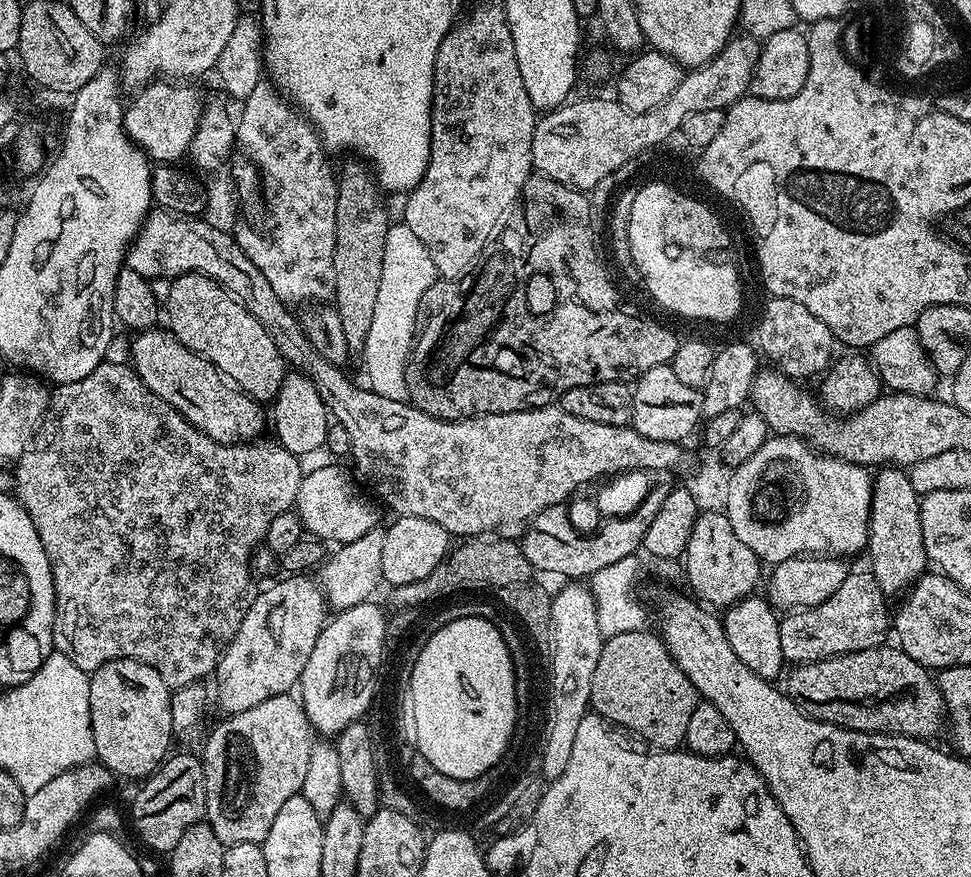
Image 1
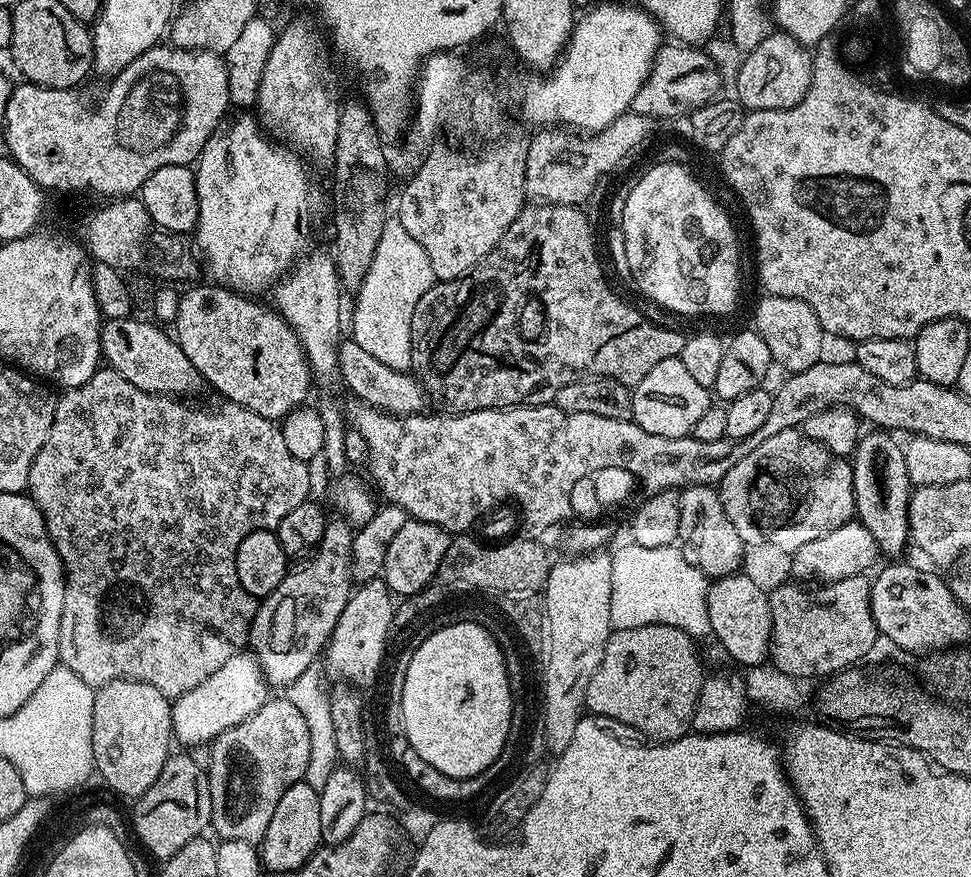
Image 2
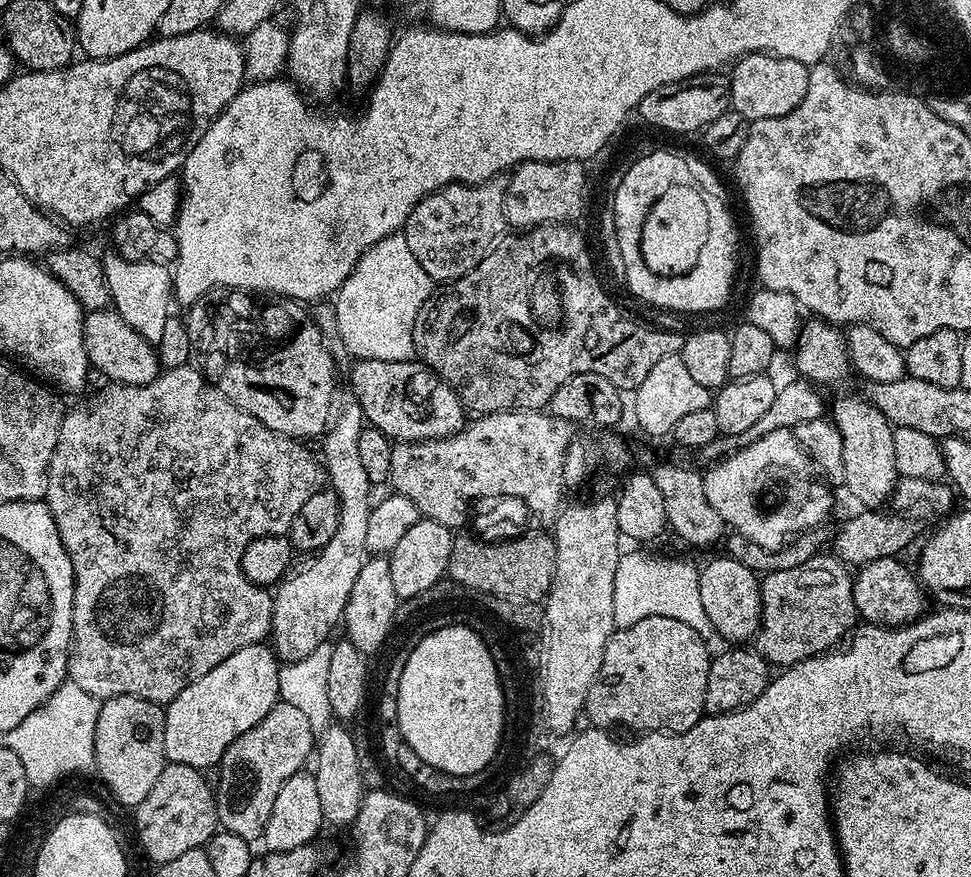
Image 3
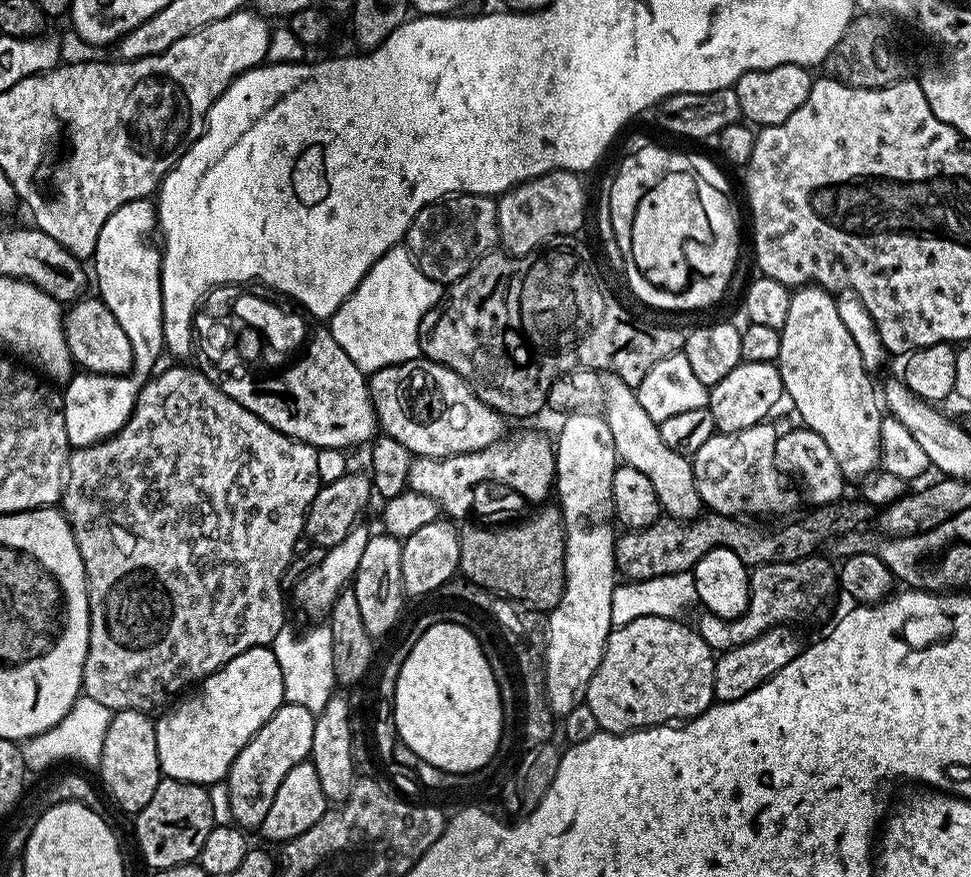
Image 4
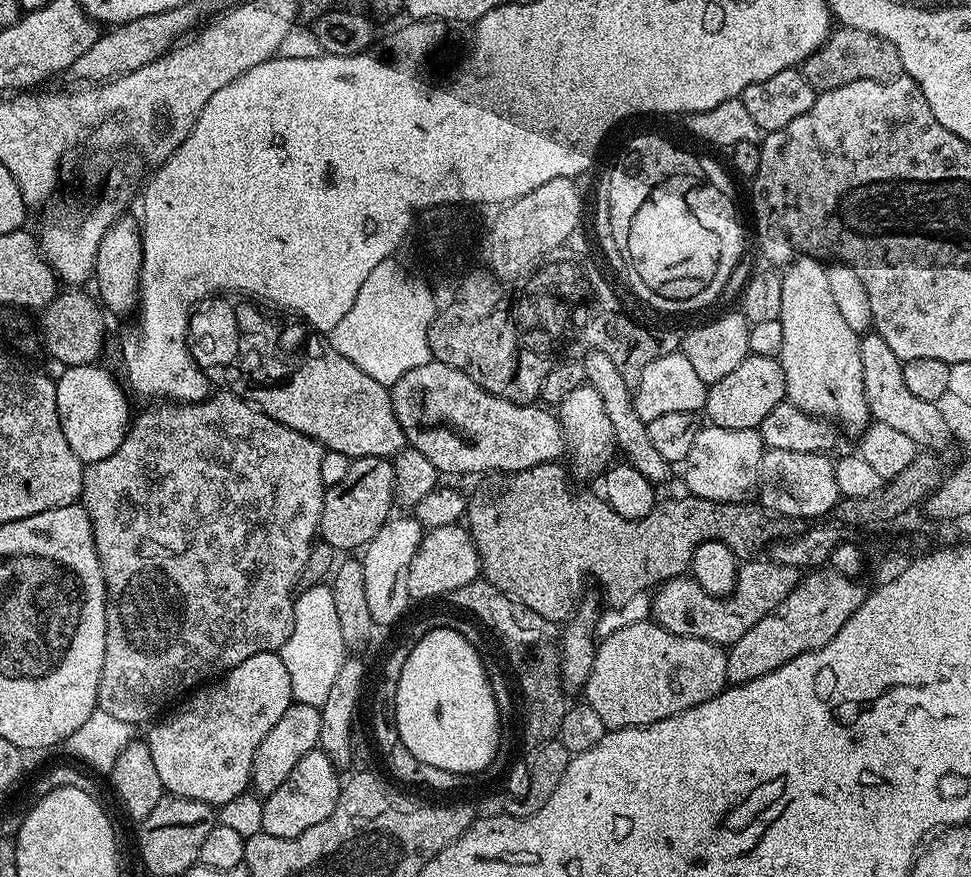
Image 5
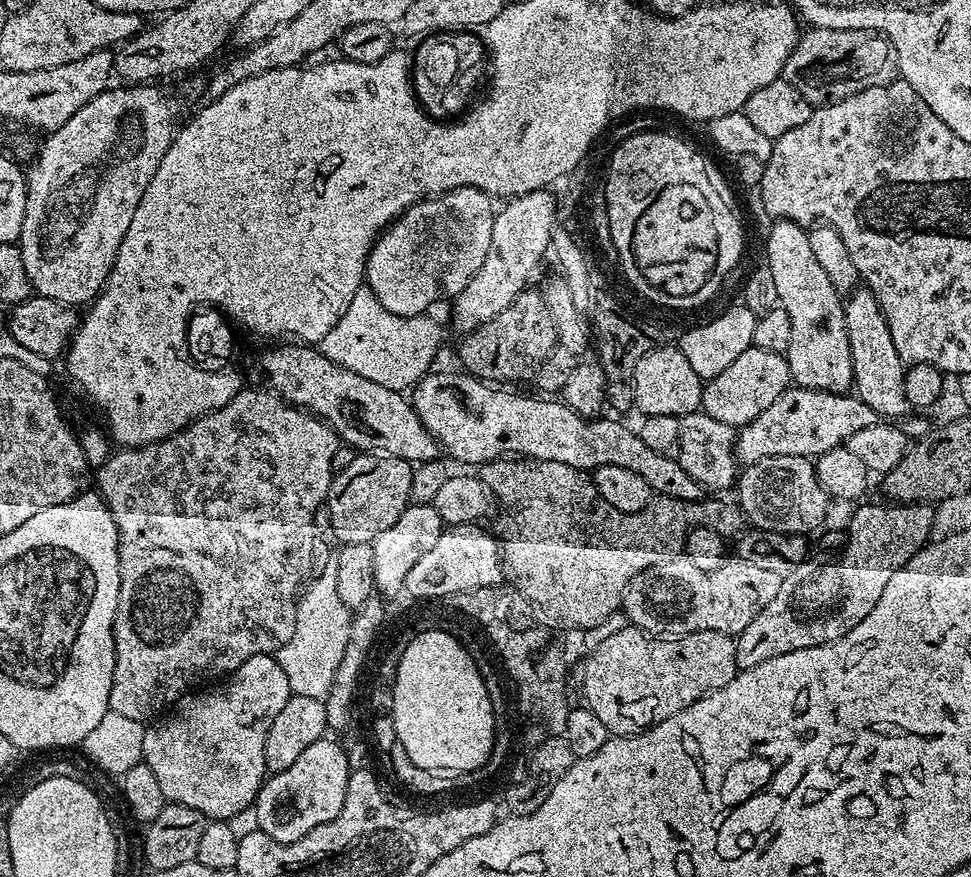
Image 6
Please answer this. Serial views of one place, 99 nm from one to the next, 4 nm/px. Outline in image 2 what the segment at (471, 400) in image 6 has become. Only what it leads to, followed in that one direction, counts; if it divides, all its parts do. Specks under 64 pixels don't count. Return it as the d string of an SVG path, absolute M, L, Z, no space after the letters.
M341 339L338 362L343 387L348 387L356 395L353 397L357 401L392 416L414 416L425 411L426 393L423 384L415 375L411 371L394 370L394 366L386 366L386 362L378 362L378 358L372 357L367 350L362 350L356 340Z

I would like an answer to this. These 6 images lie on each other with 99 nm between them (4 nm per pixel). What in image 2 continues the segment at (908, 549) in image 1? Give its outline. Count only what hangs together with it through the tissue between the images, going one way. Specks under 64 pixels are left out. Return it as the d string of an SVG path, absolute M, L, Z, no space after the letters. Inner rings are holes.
M868 430L861 435L856 450L850 457L852 489L856 503L855 519L874 534L874 542L888 558L900 558L904 547L909 547L908 499L912 497L913 484L906 474L906 458L897 437L884 430ZM872 431L872 432L868 432ZM893 436L893 437L892 437Z

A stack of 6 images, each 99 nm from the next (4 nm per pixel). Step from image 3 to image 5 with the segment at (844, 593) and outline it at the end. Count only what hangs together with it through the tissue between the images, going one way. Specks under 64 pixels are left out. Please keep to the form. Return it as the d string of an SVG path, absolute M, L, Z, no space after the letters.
M752 558L739 565L736 588L731 596L717 598L706 594L706 590L687 575L675 576L651 593L650 616L660 627L676 636L702 638L721 646L731 646L750 630L750 626L777 611L778 605L794 591L800 577L797 569L775 564L771 558Z

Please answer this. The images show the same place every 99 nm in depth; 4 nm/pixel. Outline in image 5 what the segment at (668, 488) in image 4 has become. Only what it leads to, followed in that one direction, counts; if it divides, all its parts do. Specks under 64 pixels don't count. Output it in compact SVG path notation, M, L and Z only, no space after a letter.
M591 351L583 353L582 363L585 381L594 390L598 390L606 415L610 417L610 426L614 426L616 447L621 453L624 451L623 459L632 464L647 480L661 482L660 480L666 479L670 466L662 458L662 454L658 454L658 450L654 450L654 446L650 443L648 425L638 418L633 389L623 380L613 360L607 354Z

